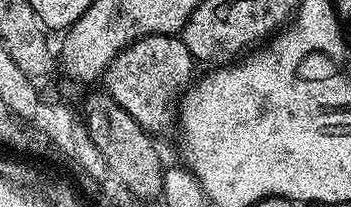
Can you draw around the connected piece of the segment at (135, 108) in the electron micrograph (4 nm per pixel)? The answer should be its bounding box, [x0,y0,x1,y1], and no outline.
[103,35,195,136]

